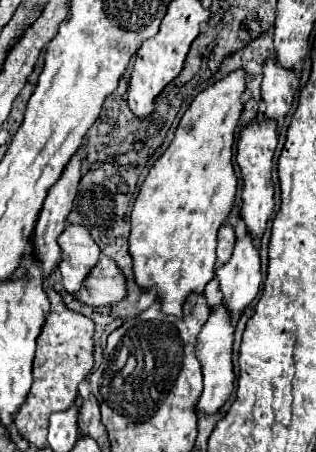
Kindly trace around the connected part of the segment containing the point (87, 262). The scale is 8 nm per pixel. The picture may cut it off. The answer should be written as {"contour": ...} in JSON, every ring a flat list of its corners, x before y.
{"contour":[[67,225,65,231,59,235,61,247,61,283,69,293,75,293,89,271,99,261,99,245,93,241,89,231,81,225]]}

